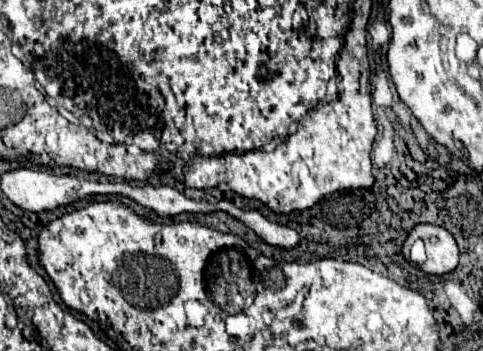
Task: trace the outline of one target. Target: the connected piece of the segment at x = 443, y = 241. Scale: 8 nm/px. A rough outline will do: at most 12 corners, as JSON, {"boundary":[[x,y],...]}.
{"boundary":[[434,224],[410,230],[402,254],[418,238],[426,244],[428,260],[422,272],[442,276],[458,266],[454,236]]}

